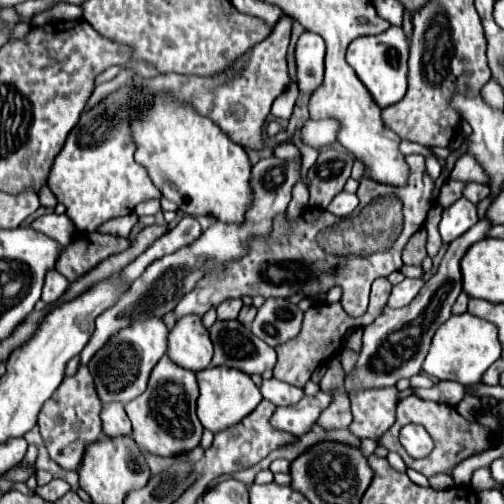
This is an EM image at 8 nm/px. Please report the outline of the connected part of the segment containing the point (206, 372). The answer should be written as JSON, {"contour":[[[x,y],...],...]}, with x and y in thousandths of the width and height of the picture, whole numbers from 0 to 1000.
{"contour":[[[417,726],[397,734],[393,742],[397,762],[397,790],[393,790],[393,829],[405,849],[421,857],[448,853],[464,841],[472,841],[480,829],[488,829],[520,794],[520,782],[512,766],[500,758],[500,750],[468,730],[444,730],[444,726]]]}

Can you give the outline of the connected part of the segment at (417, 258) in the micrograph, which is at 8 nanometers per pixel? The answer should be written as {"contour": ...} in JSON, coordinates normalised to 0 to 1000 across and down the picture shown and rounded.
{"contour":[[[833,452],[806,484],[806,492],[798,500],[798,520],[833,528],[841,512],[845,512],[845,452]]]}

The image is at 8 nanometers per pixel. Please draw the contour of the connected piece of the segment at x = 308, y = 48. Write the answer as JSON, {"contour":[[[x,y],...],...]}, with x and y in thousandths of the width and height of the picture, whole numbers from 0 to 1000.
{"contour":[[[603,63],[587,87],[591,175],[619,187],[643,155],[643,75],[623,63]]]}

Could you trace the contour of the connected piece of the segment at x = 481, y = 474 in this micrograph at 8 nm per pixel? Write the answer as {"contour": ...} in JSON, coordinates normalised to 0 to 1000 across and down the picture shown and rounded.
{"contour":[[[948,929],[937,944],[937,968],[944,976],[956,976],[956,972],[976,972],[976,968],[996,968],[996,960],[988,960],[976,940],[972,940],[972,929]]]}

